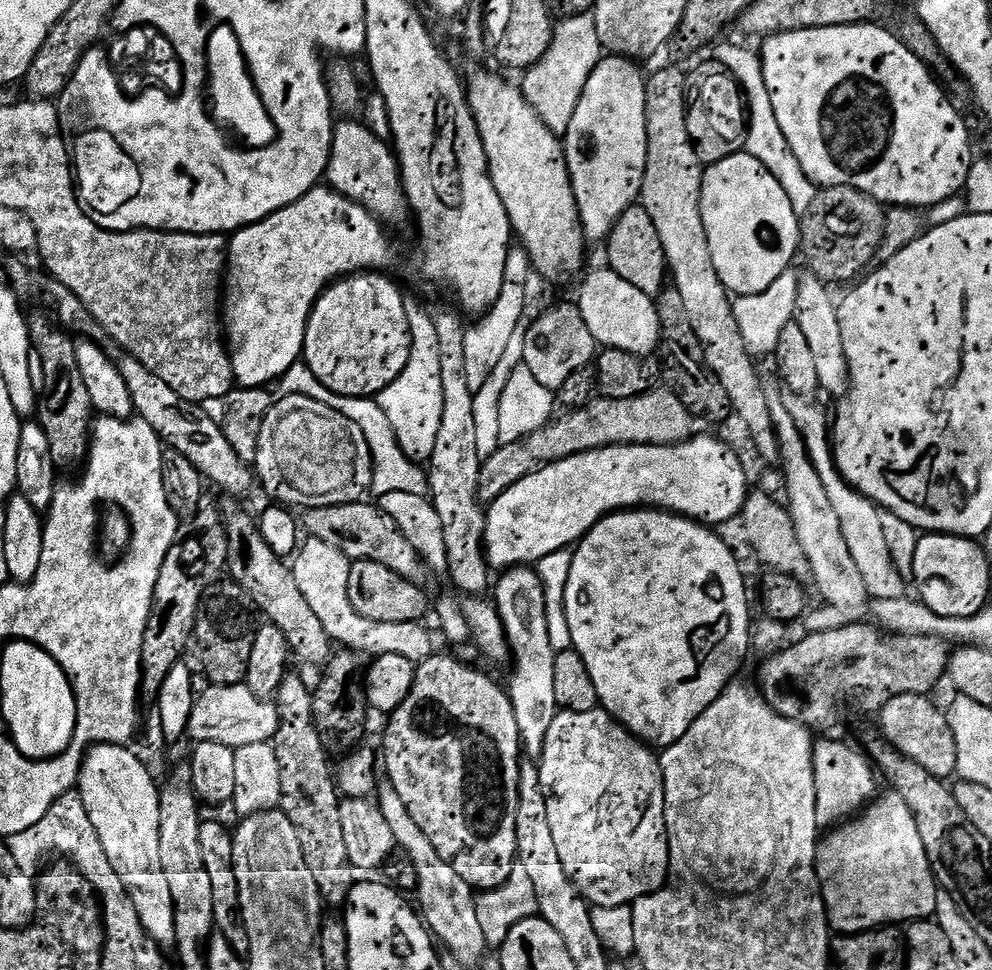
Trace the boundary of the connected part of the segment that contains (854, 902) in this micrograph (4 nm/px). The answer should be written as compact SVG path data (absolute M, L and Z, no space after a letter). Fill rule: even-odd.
M885 792L885 796L877 795L862 814L833 827L816 845L816 873L820 879L824 909L828 912L829 925L840 934L900 926L904 924L903 920L927 920L936 915L938 885L932 875L926 846L922 846L922 834L918 834L918 822L914 822L914 814L899 792Z

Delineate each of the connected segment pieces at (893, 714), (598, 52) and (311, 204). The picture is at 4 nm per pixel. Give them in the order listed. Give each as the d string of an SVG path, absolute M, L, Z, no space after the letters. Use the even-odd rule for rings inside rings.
M902 694L902 698L890 698L886 706L878 713L880 719L879 731L884 739L897 748L897 750L918 762L930 774L941 778L956 776L958 766L958 742L954 742L954 730L950 730L950 722L943 707L932 701L928 696L918 694Z
M592 15L565 16L555 25L552 31L552 44L546 50L544 57L534 67L523 73L522 91L524 97L528 99L530 106L534 106L538 118L542 118L542 122L546 122L546 126L550 126L550 130L555 136L563 137L565 130L570 126L570 118L574 118L574 106L578 106L578 98L582 98L582 90L586 86L594 66L598 66L600 59L602 59L602 49Z
M317 186L309 190L298 202L270 214L257 224L247 224L244 228L231 233L228 240L228 267L226 269L226 279L222 285L222 328L226 333L226 343L228 345L228 355L232 358L232 378L239 387L242 388L263 388L279 381L280 377L290 370L301 359L304 351L304 339L306 338L306 326L312 313L312 308L316 304L316 299L322 295L325 288L336 283L341 278L347 278L357 274L367 273L369 270L388 270L392 264L392 244L388 241L385 225L376 217L371 216L361 206L350 198L346 198L341 192L334 192L327 186Z

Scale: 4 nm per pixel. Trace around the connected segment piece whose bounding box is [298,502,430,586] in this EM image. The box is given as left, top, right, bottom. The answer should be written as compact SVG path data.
M353 502L338 506L322 506L321 508L305 508L299 513L298 520L303 531L309 537L321 539L329 546L334 546L350 561L369 560L382 562L382 566L390 566L394 574L406 578L421 586L427 585L430 571L423 558L414 550L414 546L406 540L406 535L395 524L394 519L386 515L375 503Z

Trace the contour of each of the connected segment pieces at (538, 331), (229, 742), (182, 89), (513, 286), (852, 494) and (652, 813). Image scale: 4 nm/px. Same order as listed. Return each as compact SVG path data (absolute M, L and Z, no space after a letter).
M575 303L556 304L528 324L523 364L538 382L542 382L542 386L558 390L570 374L578 374L578 370L589 367L597 355L594 334L590 334L590 326L586 326L586 318L582 318L582 310Z
M247 683L243 684L213 684L205 687L197 695L194 702L194 710L190 714L190 722L188 723L187 735L193 736L193 741L199 742L222 742L222 746L230 746L231 748L241 748L242 746L250 746L254 742L269 743L275 737L278 726L280 725L280 711L275 703L269 702L265 697L255 696Z
M128 24L128 28L115 28L114 32L116 45L110 48L114 57L110 70L121 98L129 98L133 93L144 92L153 96L155 92L160 92L164 100L184 100L188 93L188 64L184 64L184 56L180 56L176 40L172 40L160 24Z
M519 246L513 247L506 258L506 278L502 282L502 294L498 294L498 302L494 302L494 306L475 321L476 325L473 328L471 325L466 331L466 382L470 382L472 389L482 387L486 378L490 378L494 366L498 366L501 361L514 330L518 330L518 326L525 319L528 279L533 279L533 276L534 269L527 253Z
M789 390L783 393L783 398L784 405L794 418L794 424L798 426L798 434L802 434L802 442L806 442L810 462L814 462L814 470L818 470L818 478L822 478L822 486L838 514L838 522L842 522L846 546L850 546L850 554L862 573L862 582L866 582L869 597L873 601L902 598L906 595L904 580L912 582L915 578L914 556L921 533L910 526L910 522L902 522L902 518L893 512L881 511L873 500L844 481L836 465L836 454L832 451L830 416L824 413L822 405L815 404L815 399L802 397Z
M597 706L594 710L585 712L557 711L554 726L550 726L550 734L546 734L544 751L539 755L540 785L548 797L550 810L550 831L554 833L554 842L558 846L558 854L562 857L562 866L566 866L568 877L576 884L576 889L583 894L589 905L605 908L606 906L629 906L635 904L638 898L657 892L668 882L668 831L664 817L664 779L657 753L644 741L633 736L624 725L619 724L609 712Z

